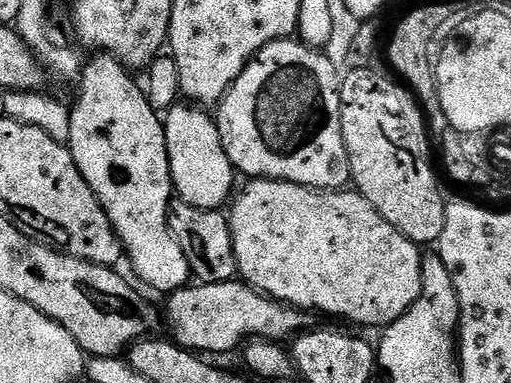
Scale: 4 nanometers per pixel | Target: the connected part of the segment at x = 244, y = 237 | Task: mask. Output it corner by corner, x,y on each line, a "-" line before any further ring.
253,178
246,184
249,185
238,196
236,193
232,197
231,206
233,204
233,209
230,210
229,208
227,215
237,270
240,279
250,288
264,292
272,300
280,300
283,304
290,304
292,308
302,310
318,308
319,311
326,312
329,316
342,316
343,319
350,320
353,324
362,324
365,328
377,328
376,330
384,329
395,323
417,301
421,293
422,249
414,240
408,240
402,232
395,230
395,226
391,226
391,222
384,220
379,214
379,210
375,210
375,206
371,206
371,202
367,202
367,198
363,198
360,192
356,190
318,190
305,188
301,184
292,184
290,180
267,180
264,178

